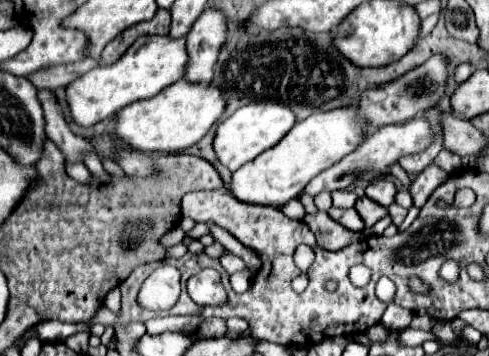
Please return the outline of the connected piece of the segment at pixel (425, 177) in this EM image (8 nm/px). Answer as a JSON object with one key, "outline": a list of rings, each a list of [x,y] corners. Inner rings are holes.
{"outline":[[[435,164],[427,166],[427,168],[411,182],[409,192],[411,192],[411,196],[413,196],[413,206],[421,208],[421,206],[427,202],[427,198],[431,196],[431,192],[433,192],[439,184],[443,184],[447,178],[449,178],[449,174],[447,174],[447,172],[441,172],[441,168],[437,168]]]}

